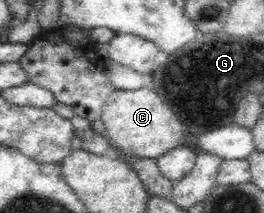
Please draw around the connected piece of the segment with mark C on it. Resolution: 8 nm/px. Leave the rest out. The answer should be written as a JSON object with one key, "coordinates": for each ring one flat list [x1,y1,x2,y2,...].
{"coordinates":[[146,86,138,90,114,91,104,103,100,118,105,124,112,148,117,147,124,153,134,154,139,158,158,159,186,141,186,138,182,140,186,132,182,130,182,124,174,112,164,106,158,94,148,90]]}

